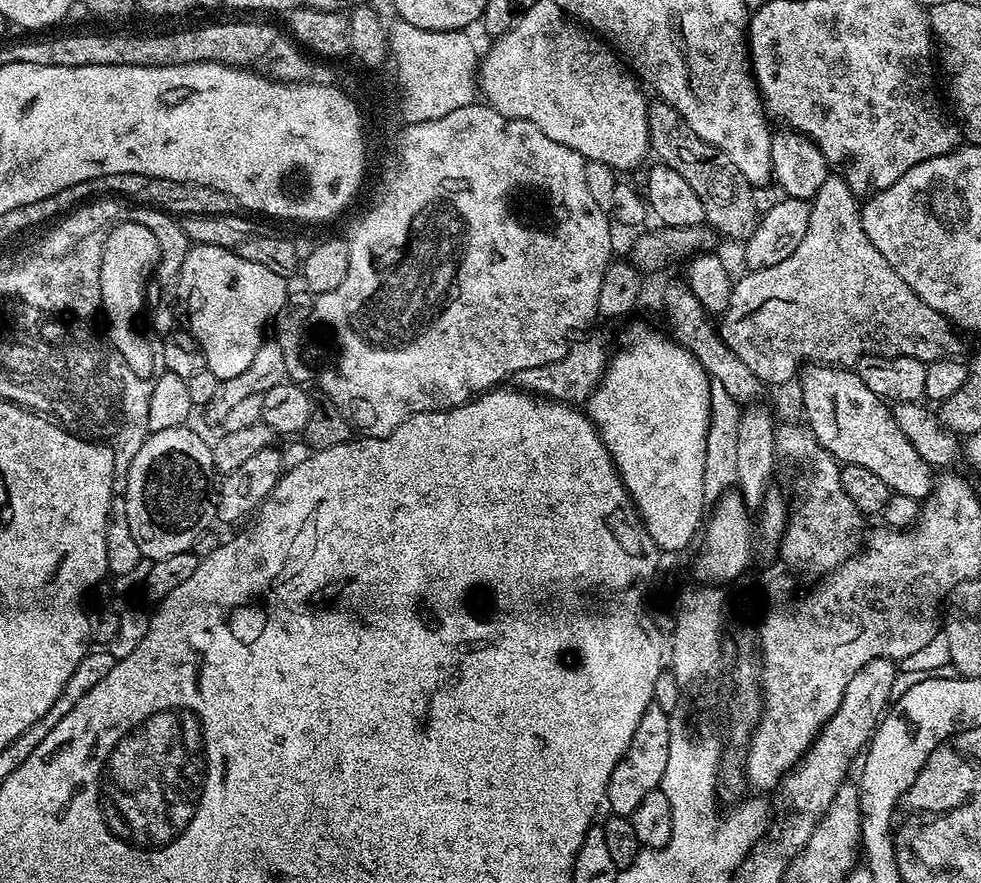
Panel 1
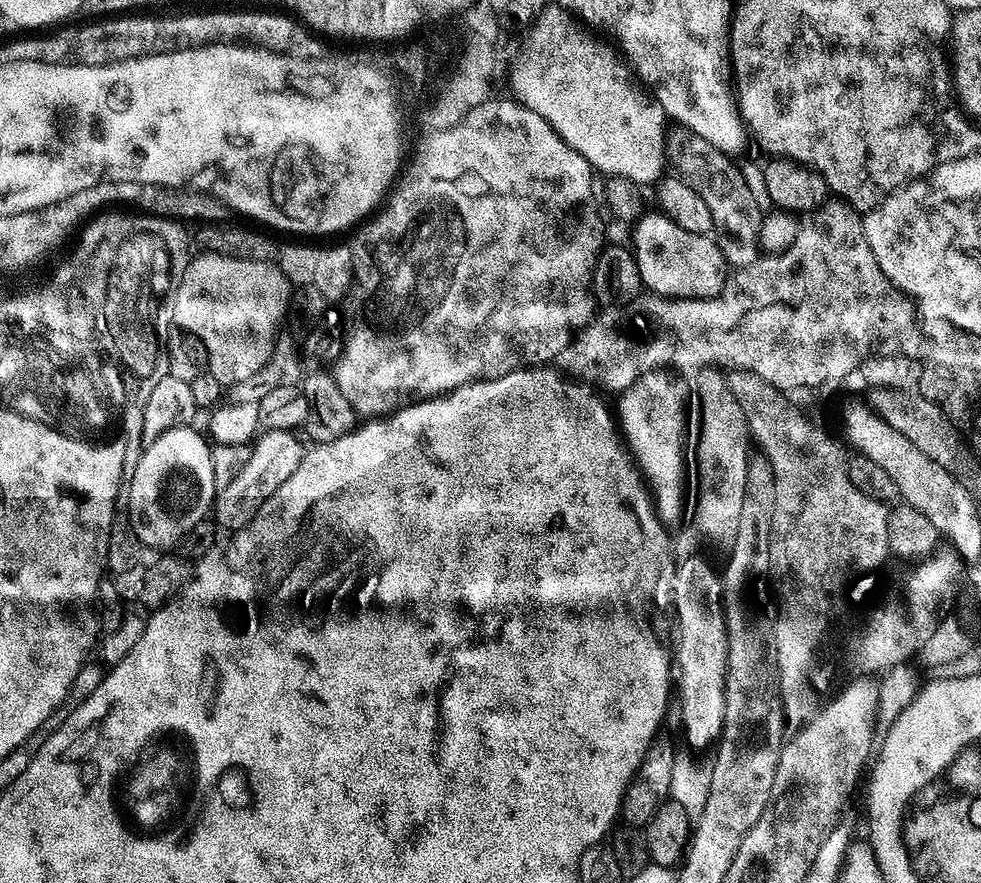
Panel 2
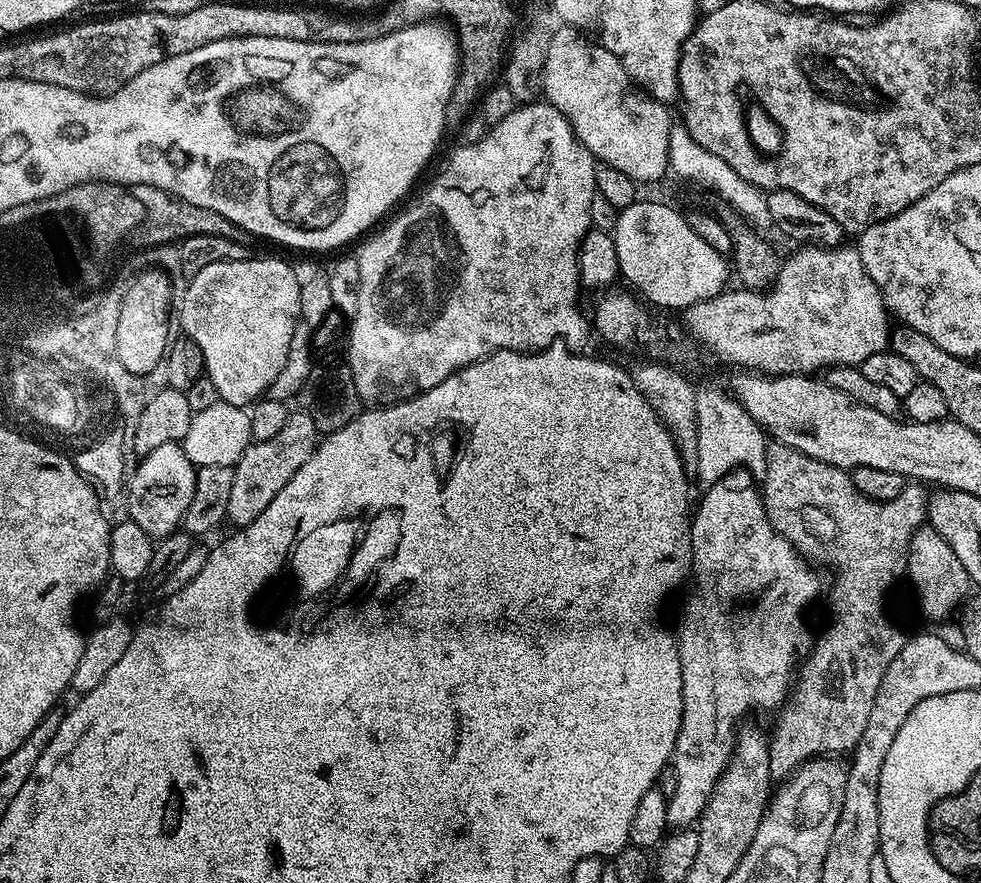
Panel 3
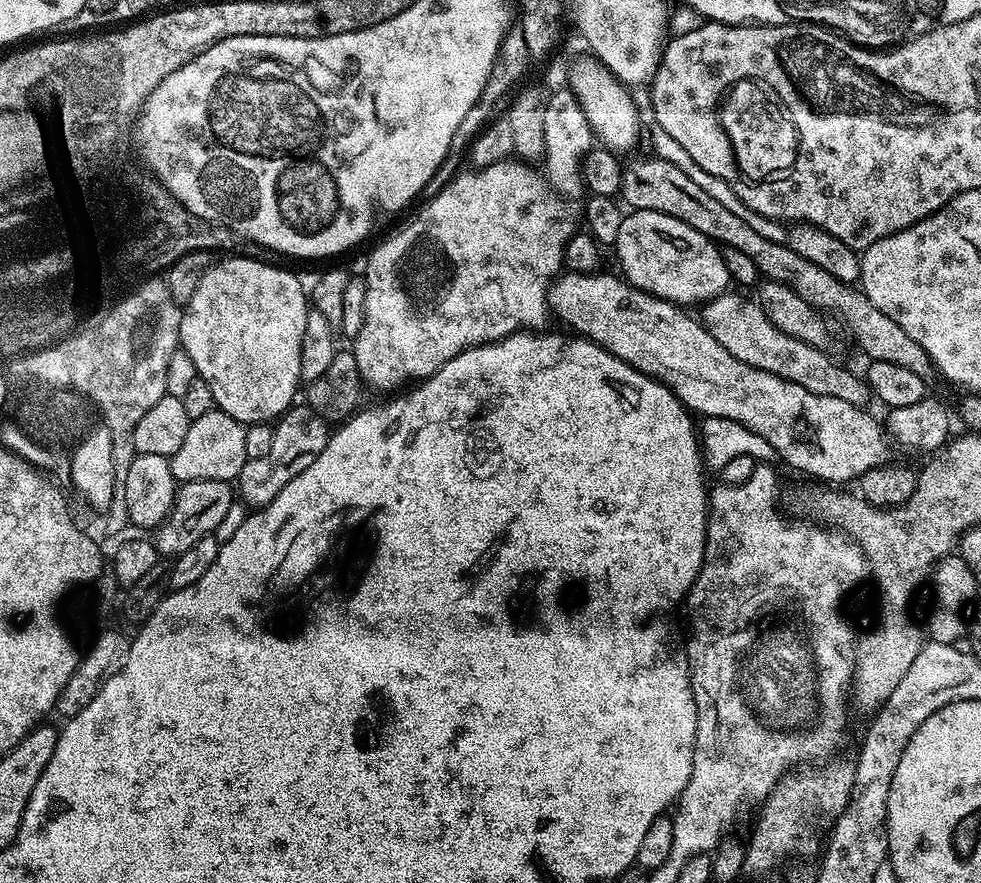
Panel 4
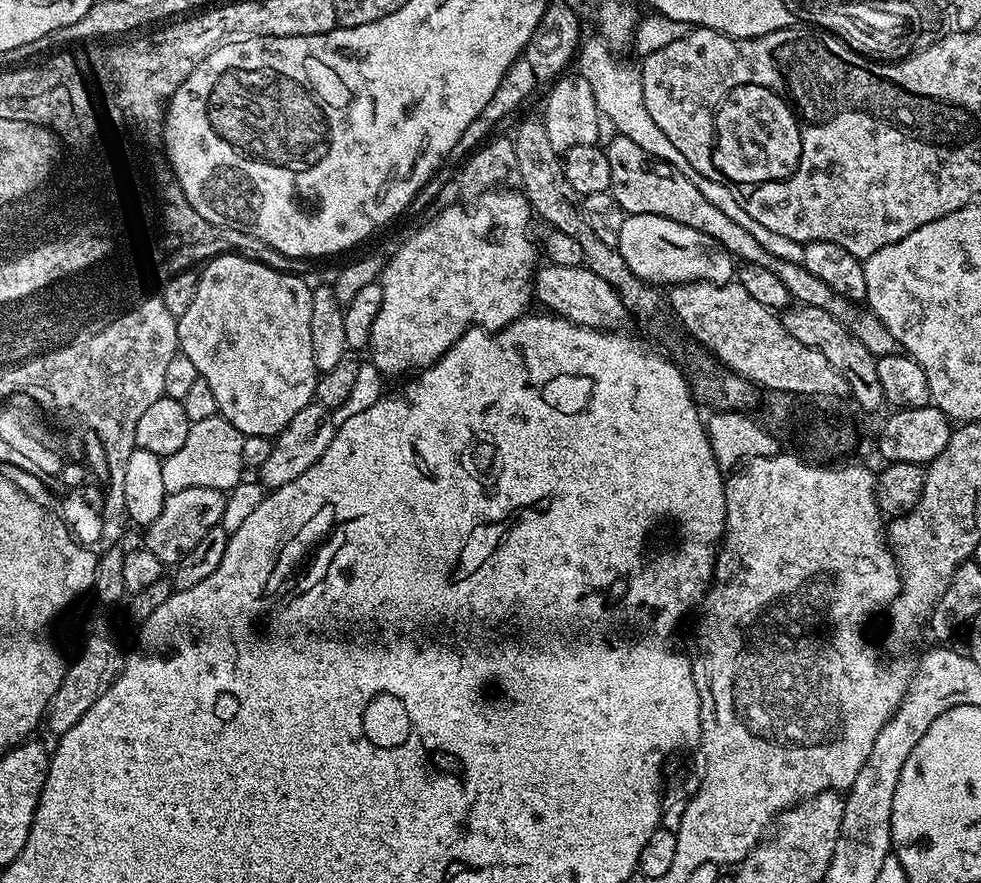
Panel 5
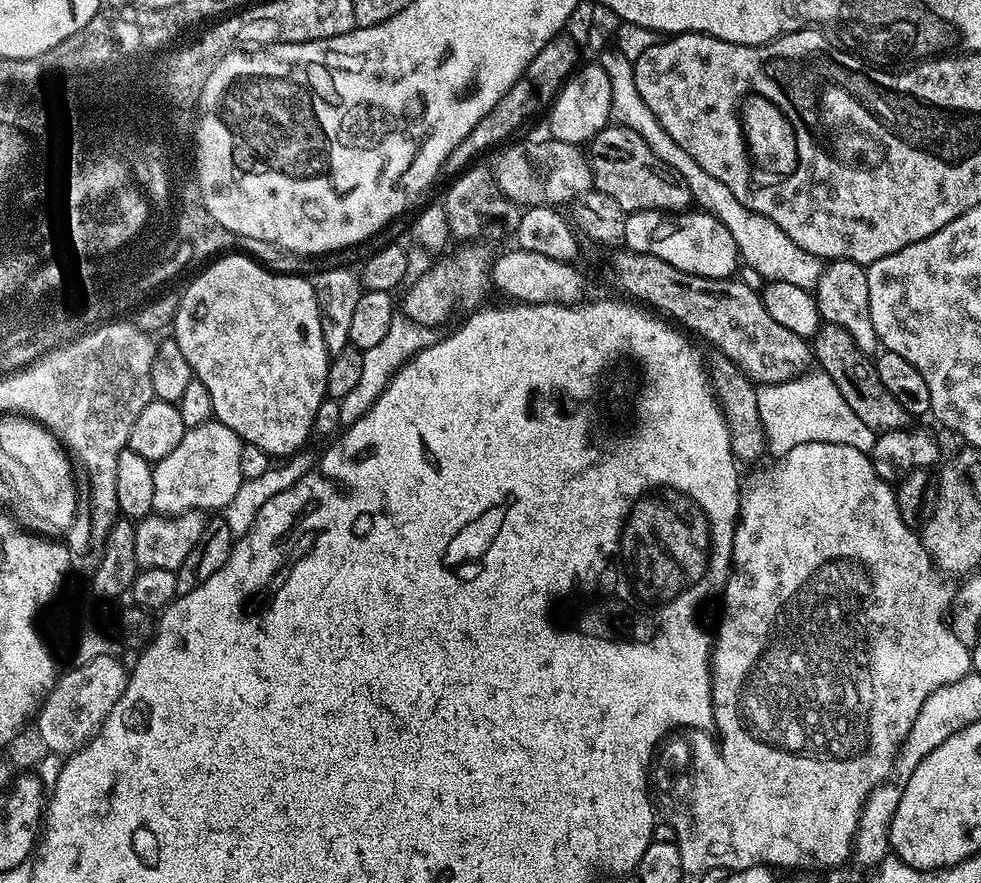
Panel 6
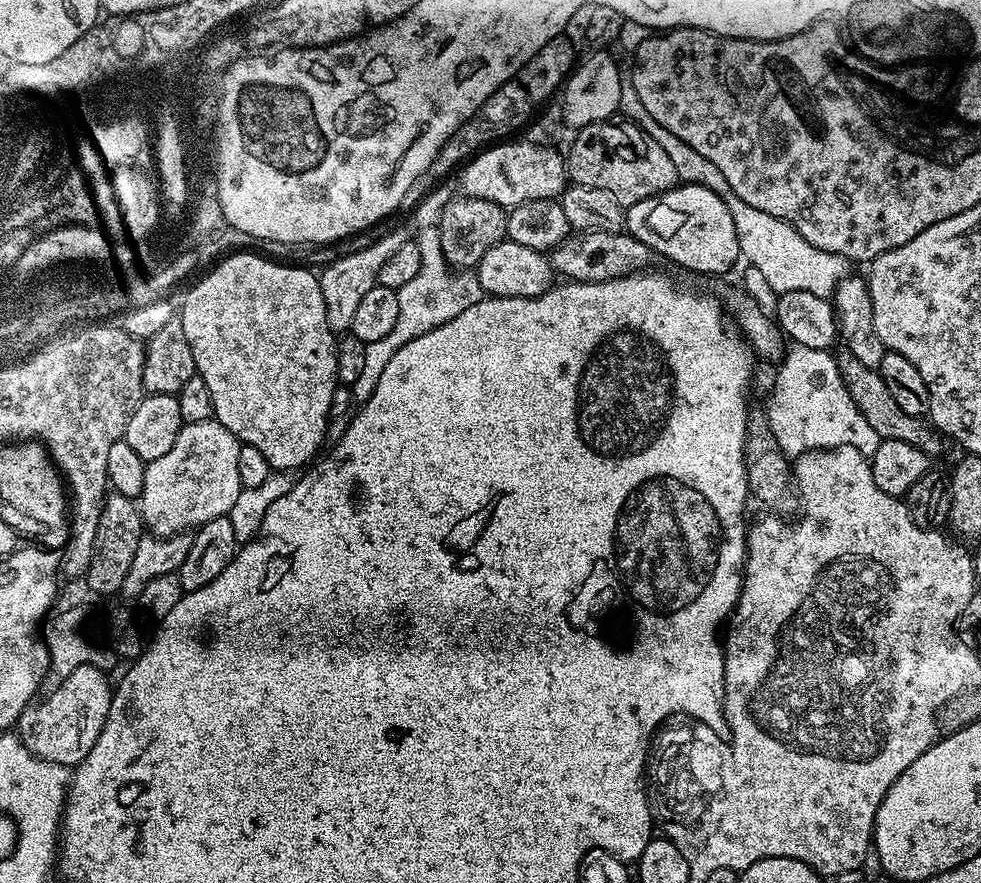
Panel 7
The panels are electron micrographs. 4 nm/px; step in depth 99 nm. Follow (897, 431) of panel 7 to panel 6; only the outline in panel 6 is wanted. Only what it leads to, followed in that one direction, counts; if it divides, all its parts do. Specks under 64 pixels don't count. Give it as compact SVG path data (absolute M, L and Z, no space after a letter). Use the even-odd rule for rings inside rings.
M824 324L816 335L811 337L810 347L819 371L825 372L833 379L834 385L838 386L838 391L845 398L847 405L875 433L893 432L909 423L908 412L902 410L894 394L890 394L886 386L882 386L882 378L878 378L873 357L863 352L854 342L854 338L850 338L850 334L842 330L842 326Z

